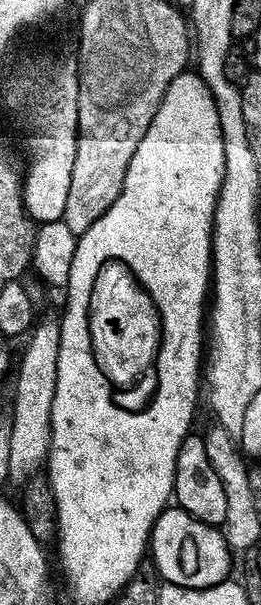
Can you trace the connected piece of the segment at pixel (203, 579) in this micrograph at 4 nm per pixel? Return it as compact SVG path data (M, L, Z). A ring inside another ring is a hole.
M168 506L154 522L151 530L150 554L151 556L153 554L161 574L169 585L189 589L210 589L213 586L223 585L231 577L233 553L224 532L217 525L199 521L177 506ZM186 541L192 546L194 568L170 568L169 556L173 552L182 553Z

